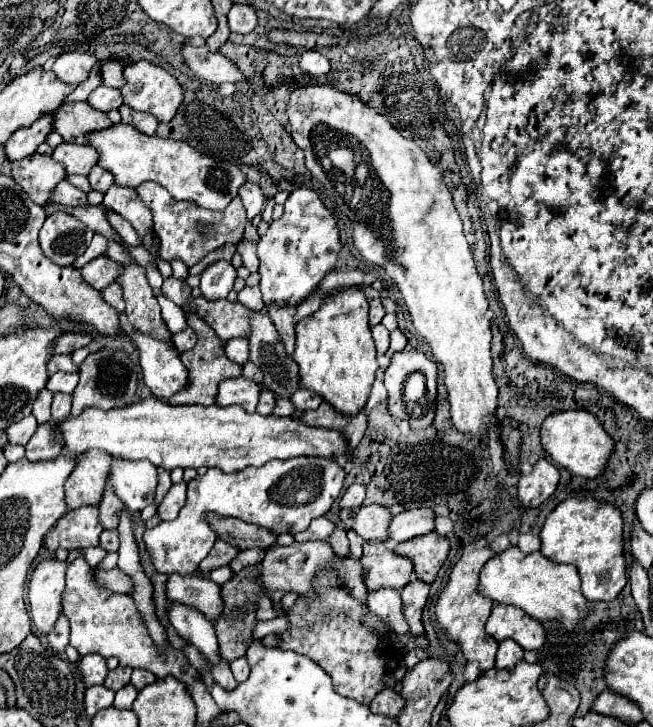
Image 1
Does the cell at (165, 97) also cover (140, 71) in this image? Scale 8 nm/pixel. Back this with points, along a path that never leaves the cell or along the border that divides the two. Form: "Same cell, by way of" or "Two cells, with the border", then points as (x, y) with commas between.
Same cell, by way of (162, 95), (150, 73)

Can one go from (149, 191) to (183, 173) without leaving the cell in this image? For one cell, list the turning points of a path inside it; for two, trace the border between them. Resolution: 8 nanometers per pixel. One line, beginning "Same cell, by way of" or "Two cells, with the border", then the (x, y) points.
Two cells, with the border (135, 189), (142, 183), (153, 181), (166, 188), (167, 192), (175, 200), (189, 201), (198, 205), (198, 207), (214, 211), (224, 210), (227, 206)

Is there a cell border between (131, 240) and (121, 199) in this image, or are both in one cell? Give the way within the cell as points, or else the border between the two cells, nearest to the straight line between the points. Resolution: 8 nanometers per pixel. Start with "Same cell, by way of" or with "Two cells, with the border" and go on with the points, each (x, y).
Two cells, with the border (105, 208), (109, 211), (115, 211), (127, 219), (137, 231), (140, 239)

